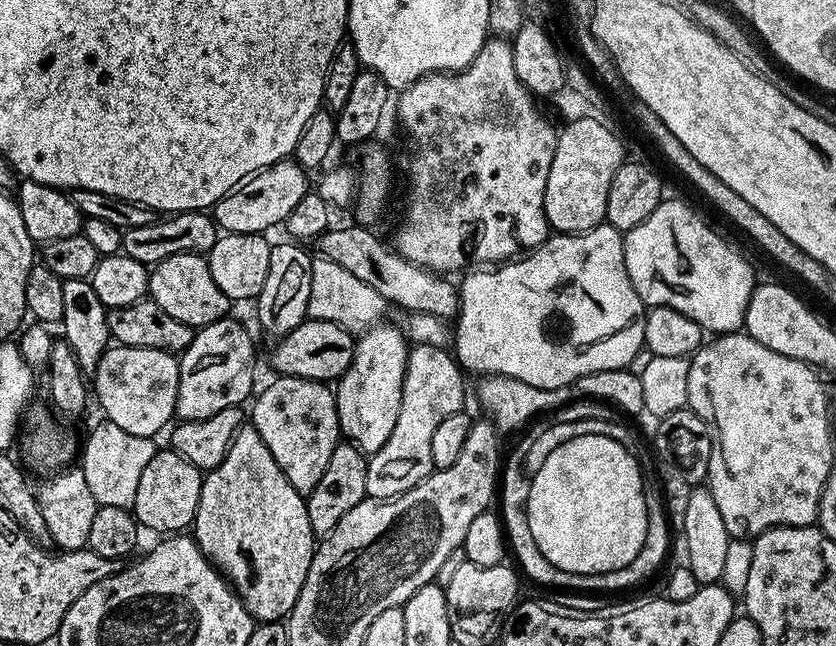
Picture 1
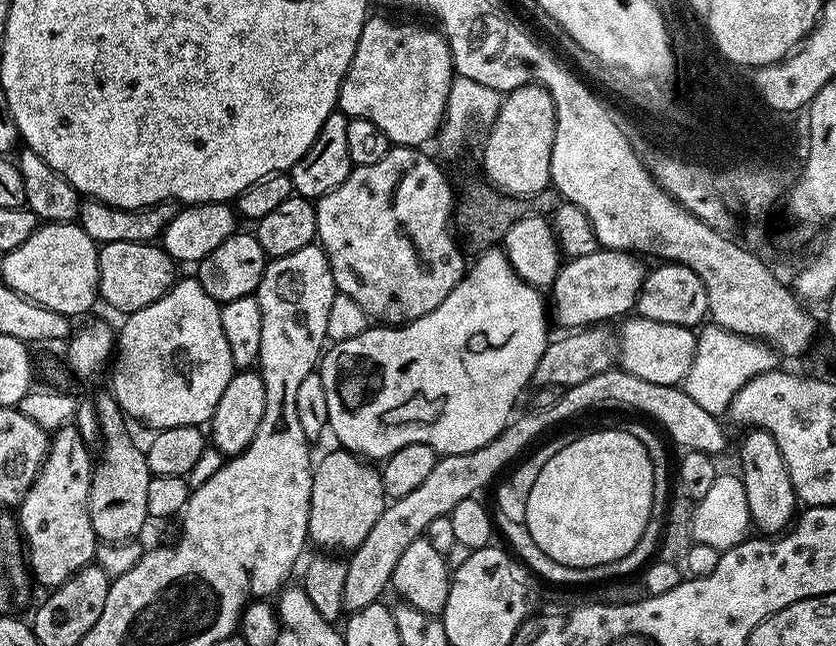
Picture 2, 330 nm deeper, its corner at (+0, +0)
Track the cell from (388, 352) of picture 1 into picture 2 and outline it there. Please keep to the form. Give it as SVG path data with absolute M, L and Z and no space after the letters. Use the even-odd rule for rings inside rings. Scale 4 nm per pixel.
M335 451L326 453L321 460L319 457L312 469L308 538L313 545L316 543L320 547L317 549L348 554L373 529L374 522L378 521L385 508L386 497L380 473L371 463L355 456L353 452Z

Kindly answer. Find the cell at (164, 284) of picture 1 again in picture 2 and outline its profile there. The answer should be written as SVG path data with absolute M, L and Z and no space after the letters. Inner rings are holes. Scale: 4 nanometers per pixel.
M110 242L99 245L98 286L99 299L104 300L119 314L137 312L150 302L158 302L162 294L171 290L178 279L177 261L164 251L159 243L135 244L134 242Z

